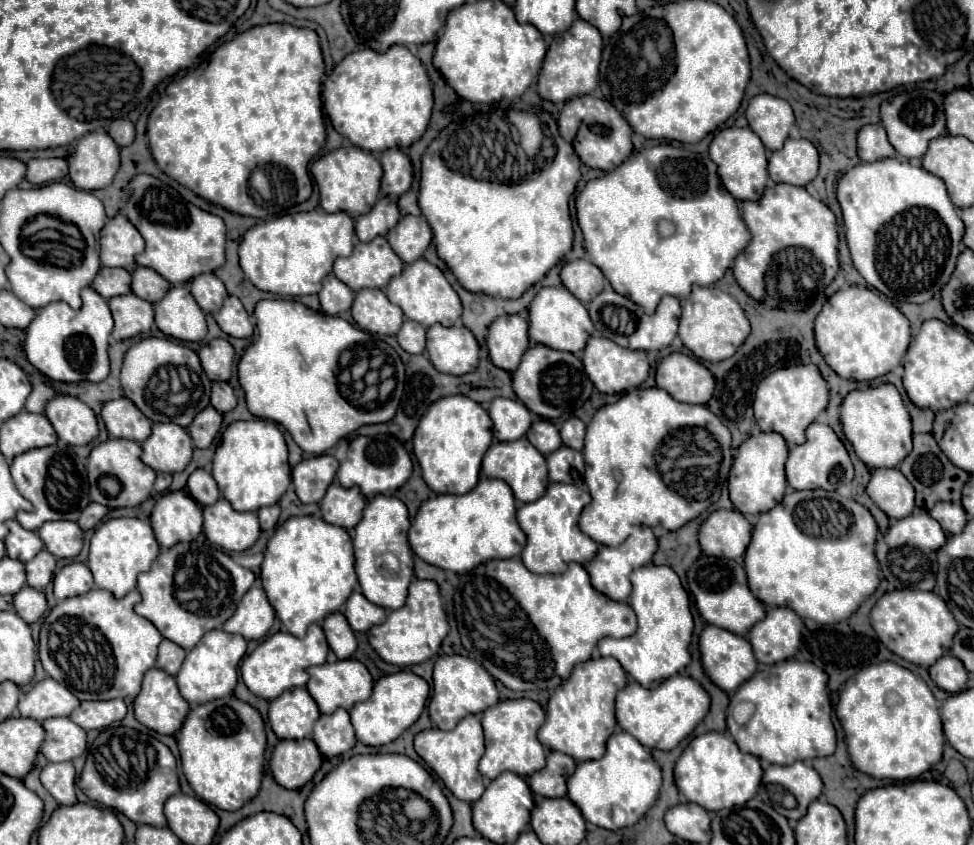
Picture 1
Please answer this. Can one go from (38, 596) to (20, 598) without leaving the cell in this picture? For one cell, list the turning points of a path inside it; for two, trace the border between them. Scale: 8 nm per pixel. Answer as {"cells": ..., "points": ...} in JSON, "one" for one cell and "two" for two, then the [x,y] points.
{"cells":"one","points":[[29,597]]}

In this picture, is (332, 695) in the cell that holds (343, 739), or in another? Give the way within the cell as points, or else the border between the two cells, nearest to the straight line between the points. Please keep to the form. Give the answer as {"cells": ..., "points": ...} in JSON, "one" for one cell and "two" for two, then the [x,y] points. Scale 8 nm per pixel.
{"cells":"two","points":[[322,714],[333,713],[333,711],[336,711],[340,708],[348,710]]}

